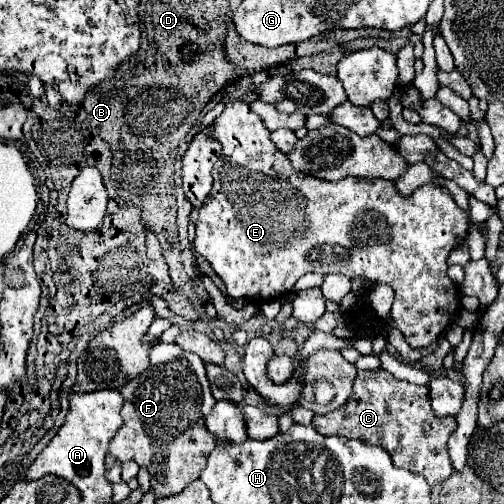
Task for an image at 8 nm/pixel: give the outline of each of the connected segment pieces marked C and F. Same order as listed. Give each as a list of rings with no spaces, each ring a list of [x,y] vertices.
[[[358,370],[354,380],[354,390],[348,402],[332,412],[326,414],[314,414],[312,426],[324,434],[324,436],[344,436],[344,438],[356,438],[370,442],[372,446],[382,446],[390,456],[396,468],[406,468],[410,472],[422,474],[430,486],[444,482],[452,474],[452,462],[448,460],[448,436],[452,434],[452,428],[456,428],[456,420],[452,416],[436,416],[436,412],[430,406],[430,394],[428,386],[416,386],[404,380],[396,380],[386,370]]]
[[[158,342],[150,348],[148,358],[150,358],[150,366],[142,374],[134,376],[132,380],[124,382],[124,386],[118,388],[118,392],[124,398],[124,406],[120,410],[124,424],[110,440],[108,452],[120,462],[134,460],[138,466],[144,466],[152,476],[150,484],[156,498],[166,498],[166,496],[180,494],[192,480],[200,476],[212,448],[216,446],[214,436],[208,434],[206,430],[206,412],[214,408],[216,400],[210,392],[206,366],[200,360],[200,356],[182,350],[178,344]]]

